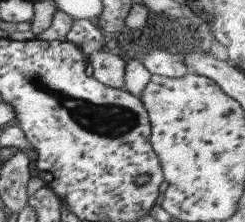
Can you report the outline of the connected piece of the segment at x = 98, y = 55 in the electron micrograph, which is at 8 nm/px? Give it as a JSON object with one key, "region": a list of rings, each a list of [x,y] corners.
{"region":[[[97,50],[88,54],[88,58],[88,64],[92,68],[92,77],[94,79],[100,81],[102,84],[122,88],[125,61],[112,53]]]}

